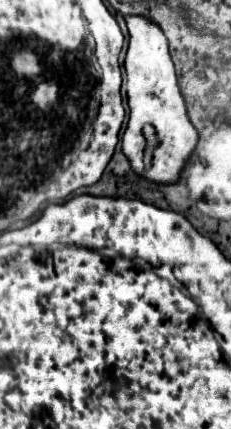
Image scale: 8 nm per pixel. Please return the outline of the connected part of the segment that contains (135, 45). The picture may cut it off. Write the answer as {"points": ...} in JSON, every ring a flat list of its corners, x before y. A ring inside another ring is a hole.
{"points":[[124,16,130,32,130,44,124,60,126,68,126,90,128,90,128,106,130,106,130,118,126,132,122,136,122,150,126,158,130,160,132,170,154,184,176,184,180,180,180,174,184,166,188,164,192,152,198,144,198,132,188,120,186,104,178,88,178,78,174,72,174,64,168,52,168,40,162,32,162,28,150,18,150,16],[144,124,158,126,158,134,164,134,164,148,158,150,158,168,144,168,144,148,146,138,142,134]]}

